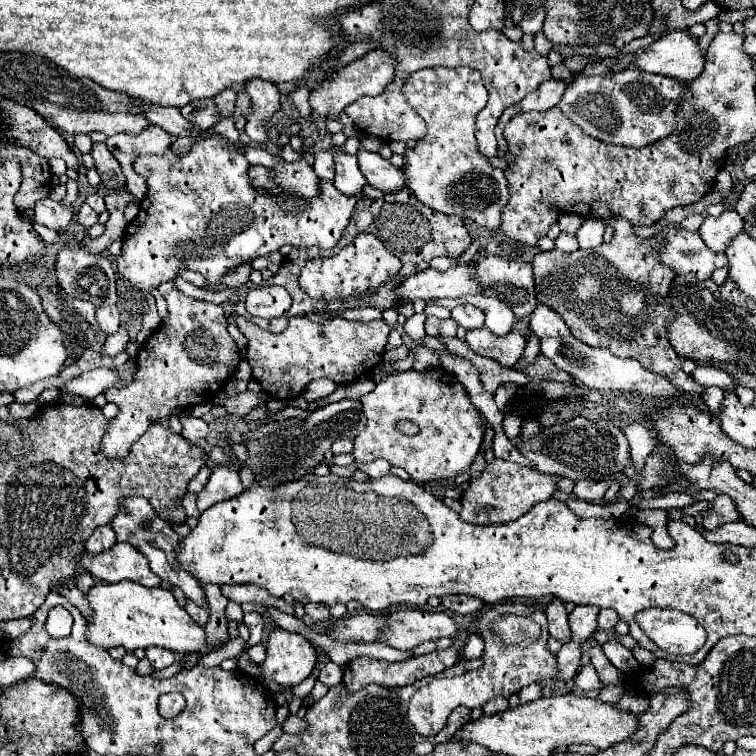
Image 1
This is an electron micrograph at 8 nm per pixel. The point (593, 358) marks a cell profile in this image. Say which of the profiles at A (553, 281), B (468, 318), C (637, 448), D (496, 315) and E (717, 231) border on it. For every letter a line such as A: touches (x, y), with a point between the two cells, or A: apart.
A: touches (628, 358)
B: apart
C: apart
D: apart
E: apart

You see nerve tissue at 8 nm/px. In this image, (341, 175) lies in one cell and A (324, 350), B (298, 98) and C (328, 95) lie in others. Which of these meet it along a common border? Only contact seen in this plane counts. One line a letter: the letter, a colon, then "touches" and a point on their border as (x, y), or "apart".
A: apart
B: apart
C: apart

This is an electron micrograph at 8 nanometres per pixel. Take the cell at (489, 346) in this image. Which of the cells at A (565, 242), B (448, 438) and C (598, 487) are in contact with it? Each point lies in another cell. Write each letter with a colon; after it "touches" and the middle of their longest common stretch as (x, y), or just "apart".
A: apart
B: apart
C: apart

